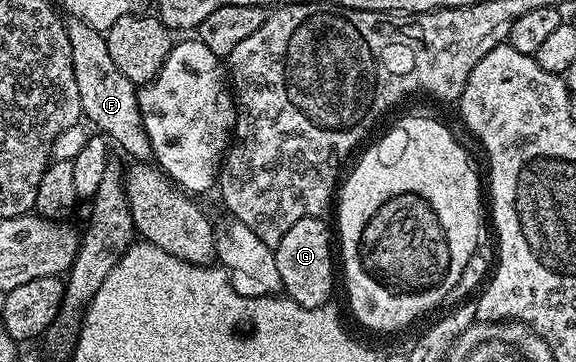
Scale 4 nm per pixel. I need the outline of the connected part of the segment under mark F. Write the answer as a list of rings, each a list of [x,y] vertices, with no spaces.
[[[68,18],[65,24],[69,50],[73,53],[73,77],[77,77],[77,93],[81,97],[82,118],[114,146],[116,143],[125,154],[132,155],[132,160],[150,160],[151,142],[149,133],[145,133],[136,84],[131,83],[129,77],[117,69],[113,57],[109,57],[106,34],[79,19]]]

